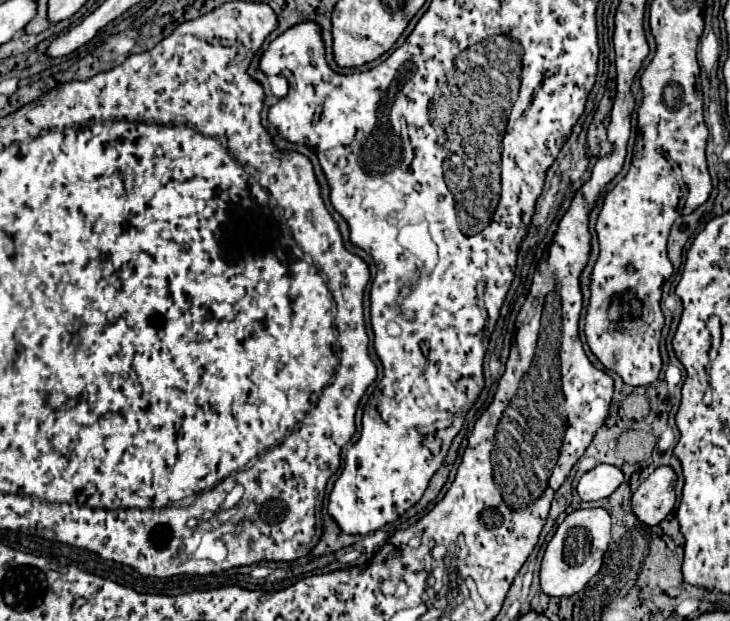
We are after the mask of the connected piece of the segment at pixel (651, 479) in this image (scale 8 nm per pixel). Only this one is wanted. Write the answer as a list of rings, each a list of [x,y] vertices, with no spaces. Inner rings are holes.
[[[670,466],[656,468],[634,492],[632,510],[648,526],[660,524],[676,502],[676,472]]]

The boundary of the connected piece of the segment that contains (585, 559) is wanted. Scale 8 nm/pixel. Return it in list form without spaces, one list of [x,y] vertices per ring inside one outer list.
[[[604,508],[574,510],[564,518],[556,528],[554,538],[550,540],[540,568],[540,586],[544,594],[568,598],[580,592],[588,580],[600,570],[602,556],[610,542],[610,514]]]

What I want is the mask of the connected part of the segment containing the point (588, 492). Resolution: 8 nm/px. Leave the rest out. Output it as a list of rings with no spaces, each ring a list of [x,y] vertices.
[[[598,464],[580,478],[578,494],[582,500],[602,500],[608,498],[622,482],[624,474],[620,468],[610,464]]]

